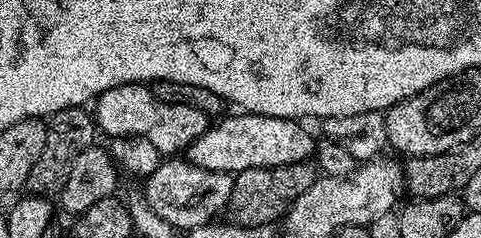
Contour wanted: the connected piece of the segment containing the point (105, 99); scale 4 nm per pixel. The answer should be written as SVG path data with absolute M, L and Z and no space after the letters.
M143 83L122 85L105 91L93 102L95 127L100 134L114 139L140 137L149 139L160 155L179 155L188 149L209 127L209 118L197 107L185 103L164 103Z

